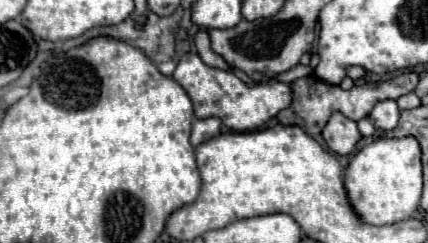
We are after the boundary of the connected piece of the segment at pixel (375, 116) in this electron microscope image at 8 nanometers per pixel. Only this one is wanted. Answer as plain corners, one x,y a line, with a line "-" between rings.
394,100
378,102
370,112
370,118
372,118
374,126
384,130
384,132
392,130
398,124
398,116
400,116
400,108
398,108
398,104

